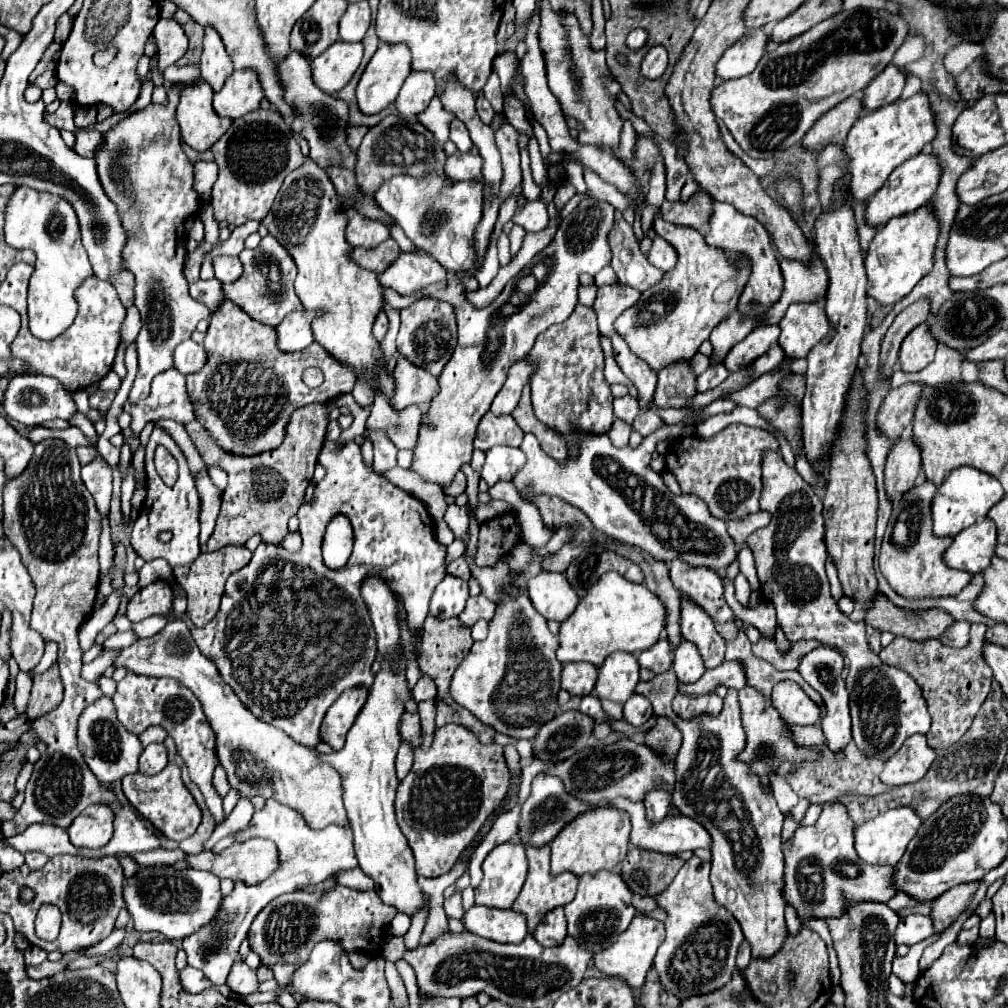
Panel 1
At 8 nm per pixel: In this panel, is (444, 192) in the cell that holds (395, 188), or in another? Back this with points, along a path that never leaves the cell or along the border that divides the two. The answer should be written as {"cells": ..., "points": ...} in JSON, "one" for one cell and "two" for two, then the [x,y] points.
{"cells":"one","points":[[416,195]]}

